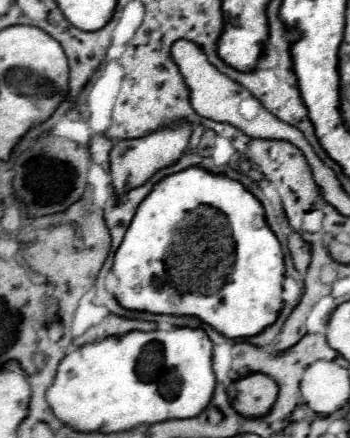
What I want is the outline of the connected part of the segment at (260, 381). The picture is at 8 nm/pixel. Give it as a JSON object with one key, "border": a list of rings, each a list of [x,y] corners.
{"border":[[[252,374],[228,386],[228,396],[242,416],[266,416],[276,402],[278,386],[270,376]]]}

